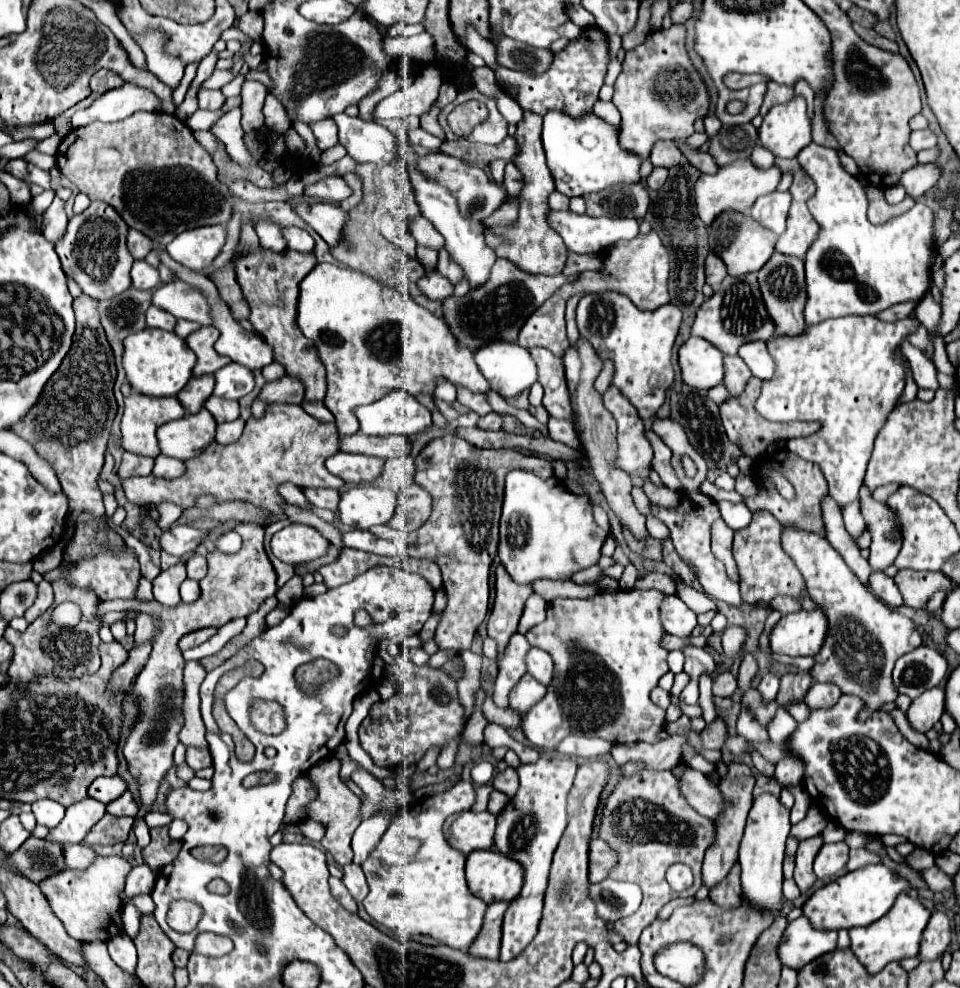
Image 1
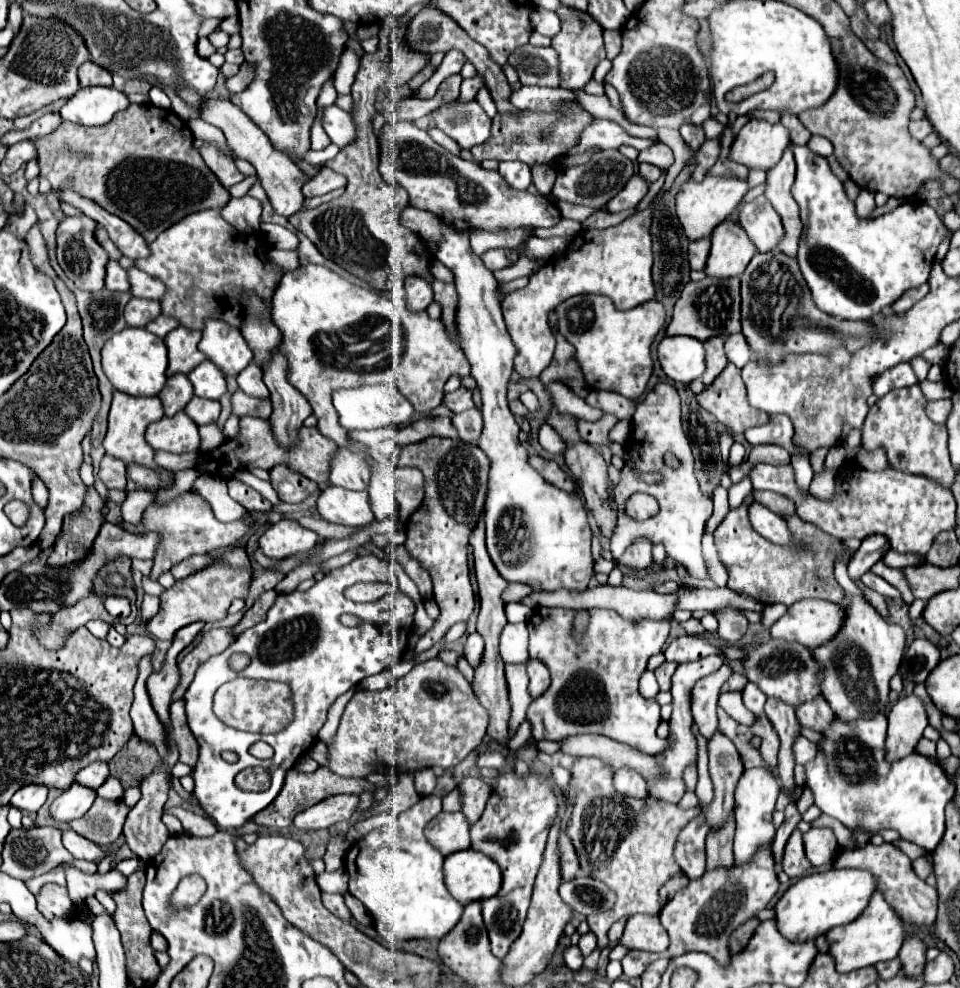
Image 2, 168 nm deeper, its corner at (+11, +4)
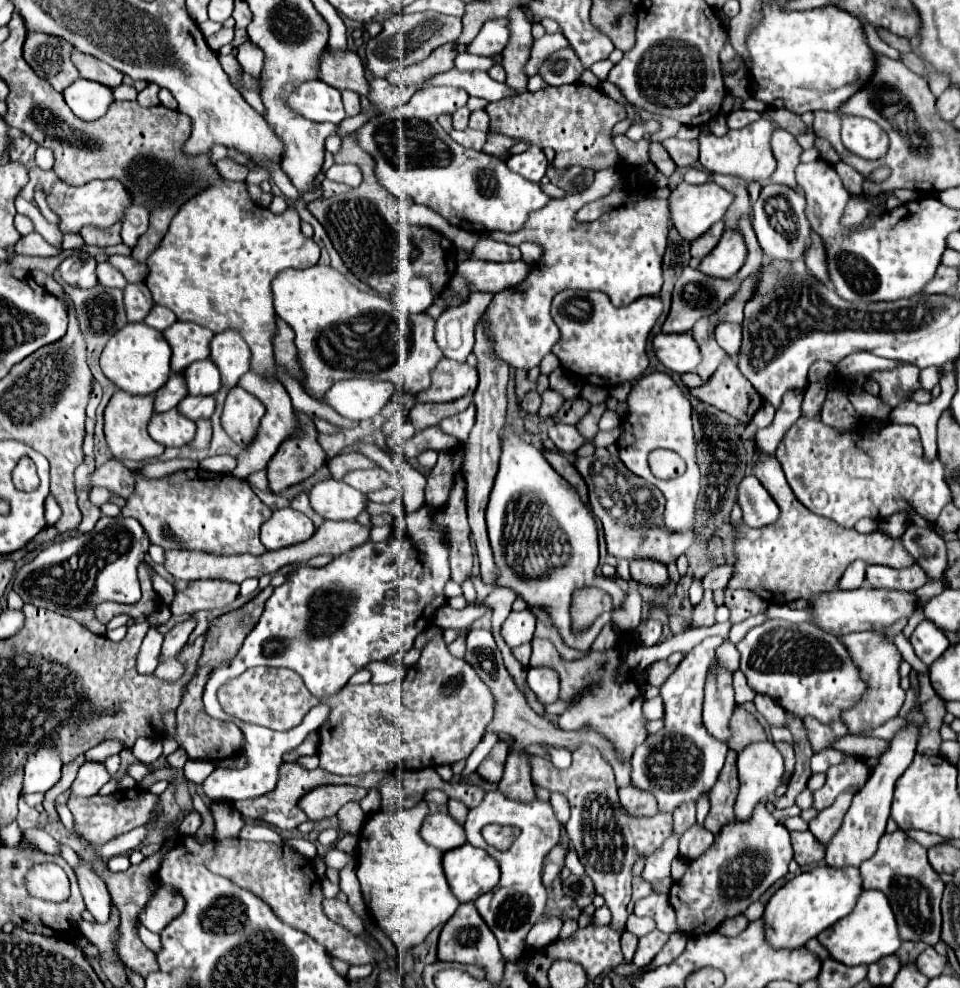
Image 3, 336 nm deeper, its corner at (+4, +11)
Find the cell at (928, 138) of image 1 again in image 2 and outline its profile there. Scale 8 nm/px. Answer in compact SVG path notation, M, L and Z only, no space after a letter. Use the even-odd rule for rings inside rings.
M922 118L922 120L916 120L916 122L910 122L910 134L918 140L924 140L930 132L934 130L932 122L928 118Z

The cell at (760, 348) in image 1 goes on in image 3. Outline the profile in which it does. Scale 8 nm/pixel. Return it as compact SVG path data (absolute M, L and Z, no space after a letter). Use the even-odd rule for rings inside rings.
M719 323L719 327L715 329L715 339L717 343L733 357L739 355L741 351L741 325L735 325L735 323Z

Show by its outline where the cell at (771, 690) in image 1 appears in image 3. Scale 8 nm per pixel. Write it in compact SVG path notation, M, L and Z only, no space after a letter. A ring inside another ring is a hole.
M755 695L755 707L757 711L767 719L769 725L785 725L785 719L783 719L783 707L779 707L779 703L775 703L771 697L767 695Z

